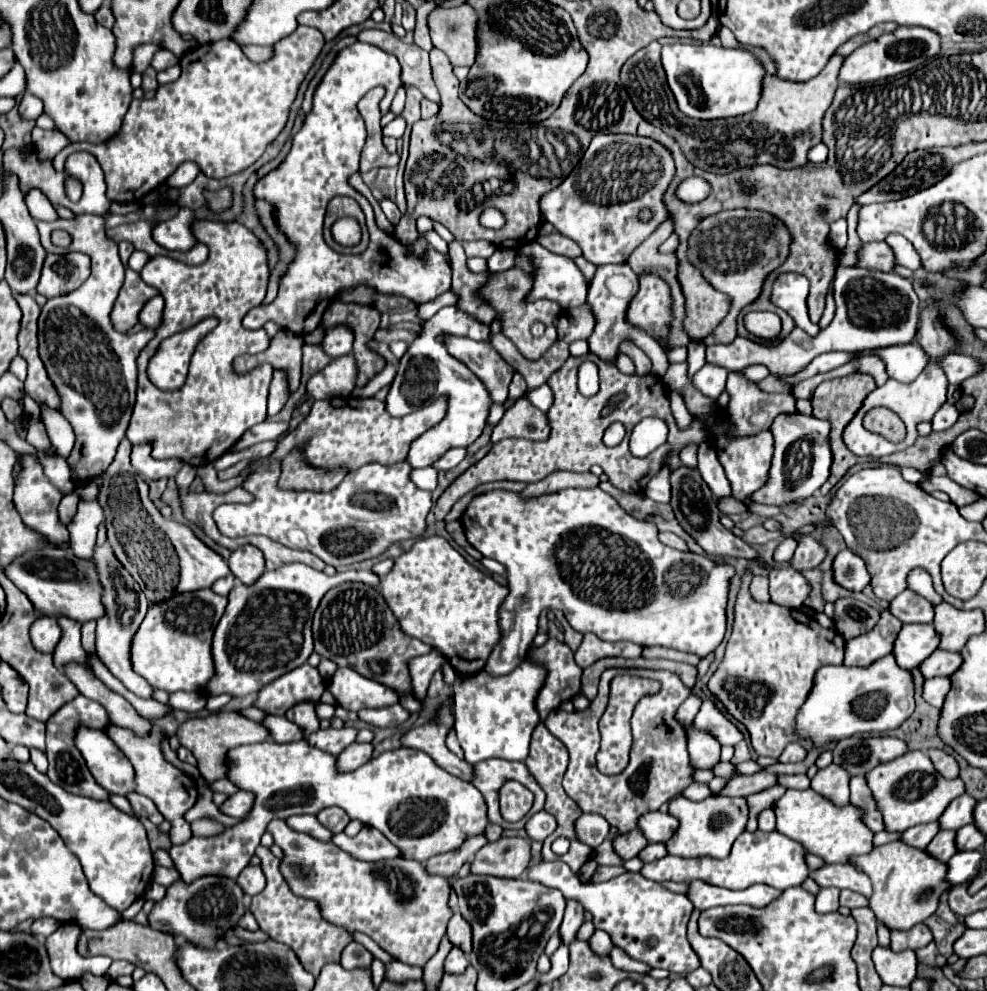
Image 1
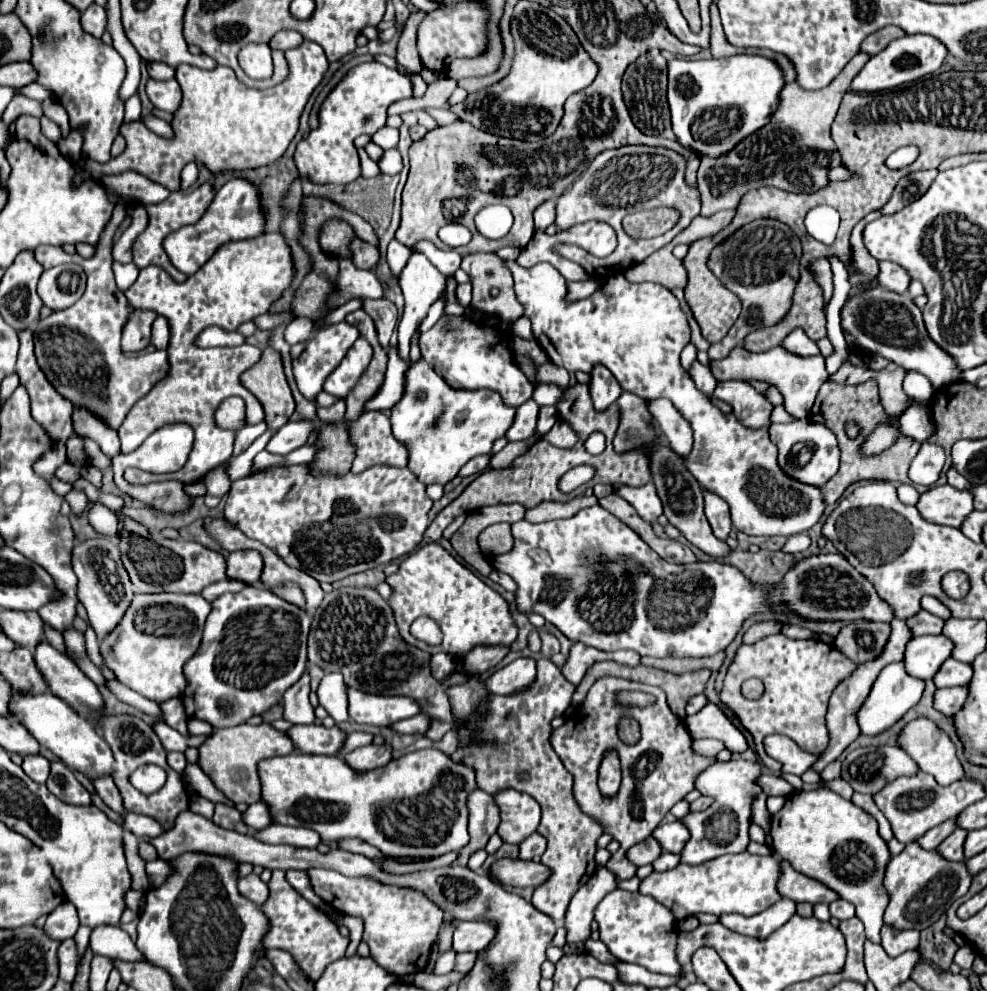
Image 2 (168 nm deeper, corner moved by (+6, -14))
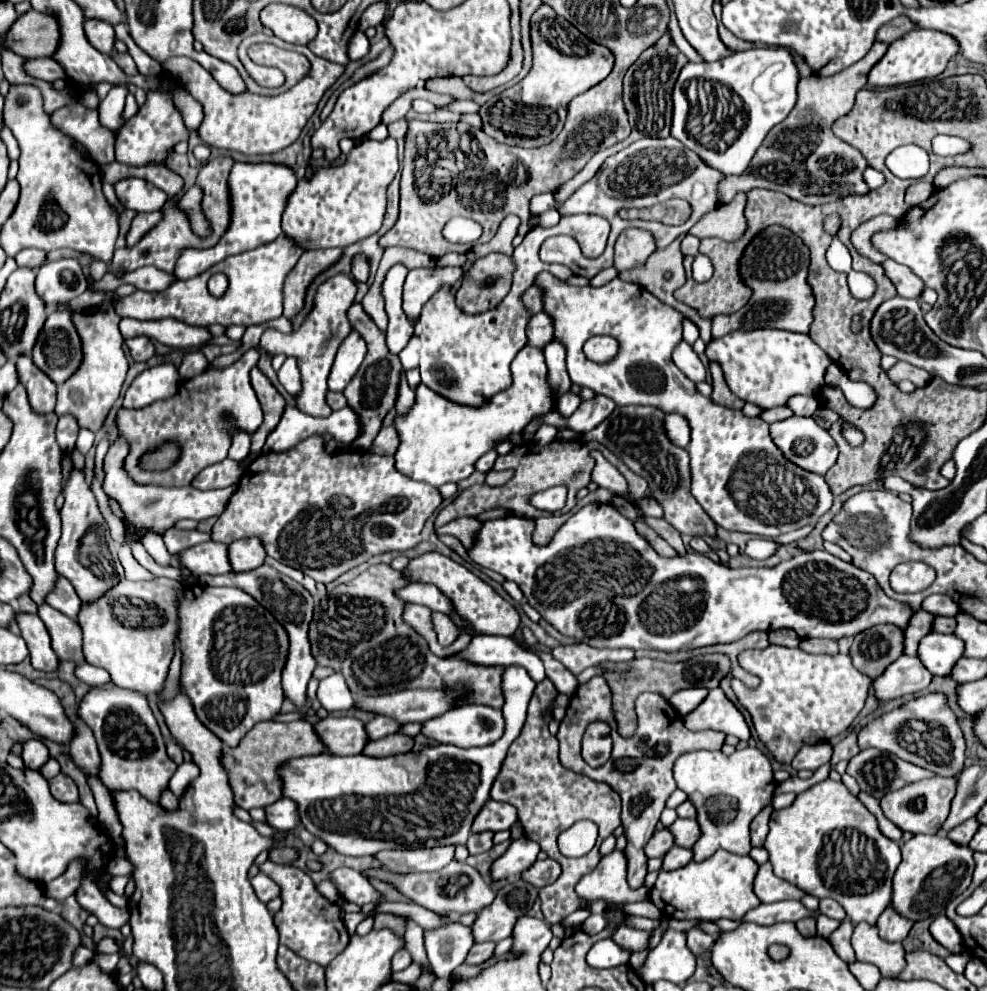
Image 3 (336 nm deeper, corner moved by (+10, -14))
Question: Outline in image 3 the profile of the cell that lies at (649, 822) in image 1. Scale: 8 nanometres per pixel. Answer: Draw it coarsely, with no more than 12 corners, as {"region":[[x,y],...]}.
{"region":[[678,818],[668,830],[674,844],[692,848],[700,836],[696,820]]}

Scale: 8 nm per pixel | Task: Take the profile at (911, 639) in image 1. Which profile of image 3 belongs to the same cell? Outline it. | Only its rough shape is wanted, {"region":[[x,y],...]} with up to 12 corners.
{"region":[[926,634],[918,658],[934,676],[948,676],[964,642]]}

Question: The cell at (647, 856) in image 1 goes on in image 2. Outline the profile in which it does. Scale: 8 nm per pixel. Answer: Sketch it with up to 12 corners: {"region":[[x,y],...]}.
{"region":[[664,852],[654,870],[664,872],[680,864],[680,854]]}

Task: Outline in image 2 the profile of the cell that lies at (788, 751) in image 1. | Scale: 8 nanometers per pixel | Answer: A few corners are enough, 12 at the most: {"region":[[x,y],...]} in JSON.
{"region":[[768,736],[764,748],[782,772],[802,776],[818,760],[786,736]]}

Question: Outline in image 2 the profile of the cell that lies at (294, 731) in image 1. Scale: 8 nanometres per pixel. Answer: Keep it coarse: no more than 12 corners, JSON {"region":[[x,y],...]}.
{"region":[[298,724],[288,736],[304,754],[336,756],[346,732]]}

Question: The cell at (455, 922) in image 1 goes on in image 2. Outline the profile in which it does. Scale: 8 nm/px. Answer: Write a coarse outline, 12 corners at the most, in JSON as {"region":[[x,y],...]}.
{"region":[[460,922],[456,952],[480,952],[496,936],[494,922]]}

